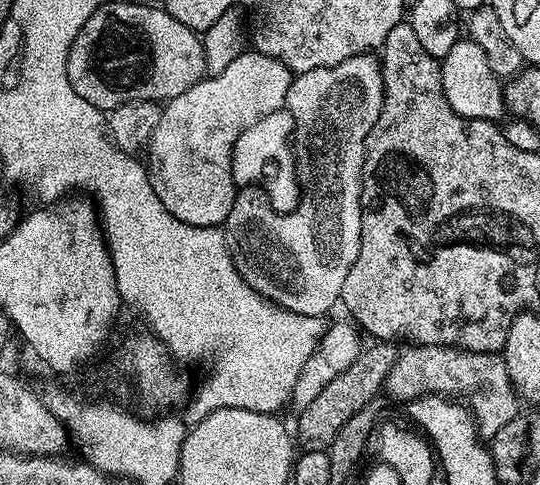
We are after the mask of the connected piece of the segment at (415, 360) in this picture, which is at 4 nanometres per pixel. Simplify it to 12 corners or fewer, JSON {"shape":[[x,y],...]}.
{"shape":[[407,345],[386,394],[471,395],[479,438],[521,414],[502,354]]}

